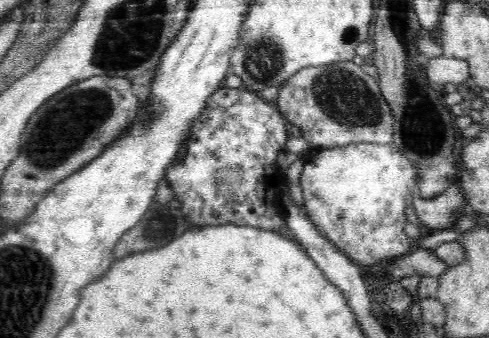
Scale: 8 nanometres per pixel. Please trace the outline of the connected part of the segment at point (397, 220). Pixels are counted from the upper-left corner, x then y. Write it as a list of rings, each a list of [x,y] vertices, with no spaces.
[[[352,143],[339,147],[321,148],[305,159],[303,171],[301,173],[301,186],[303,190],[304,208],[306,209],[309,218],[312,219],[316,229],[320,231],[322,236],[334,243],[341,251],[349,256],[350,259],[358,265],[374,266],[388,259],[399,258],[400,255],[408,253],[414,249],[414,241],[406,235],[404,226],[406,226],[406,208],[412,204],[414,194],[419,194],[418,190],[418,171],[414,167],[412,161],[404,158],[404,154],[396,148],[393,143],[390,144],[376,144],[376,143]]]

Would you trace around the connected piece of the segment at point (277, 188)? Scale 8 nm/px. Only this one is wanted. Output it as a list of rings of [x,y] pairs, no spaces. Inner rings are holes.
[[[223,85],[208,98],[208,106],[192,124],[184,159],[168,166],[164,179],[174,191],[174,204],[190,226],[223,224],[248,225],[270,231],[286,230],[281,196],[286,188],[286,177],[278,176],[276,158],[286,147],[290,133],[286,131],[282,114],[273,103],[247,88],[230,89]]]

